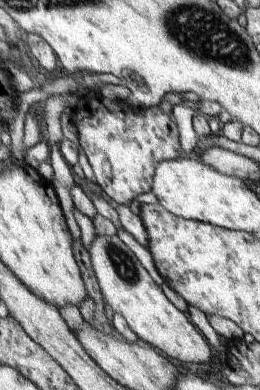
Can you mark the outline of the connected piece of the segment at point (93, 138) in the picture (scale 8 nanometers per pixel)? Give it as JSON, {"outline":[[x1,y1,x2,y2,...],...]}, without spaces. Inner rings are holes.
{"outline":[[88,90,79,96,76,105,70,117,71,122,76,126,79,146,82,147,91,164,97,184,112,200,116,200,118,205,130,205,132,200,140,194,150,192,153,189,153,178,156,176,157,166,162,161,178,160,183,156,177,124,159,106,138,109,121,101,112,104,95,90]]}

